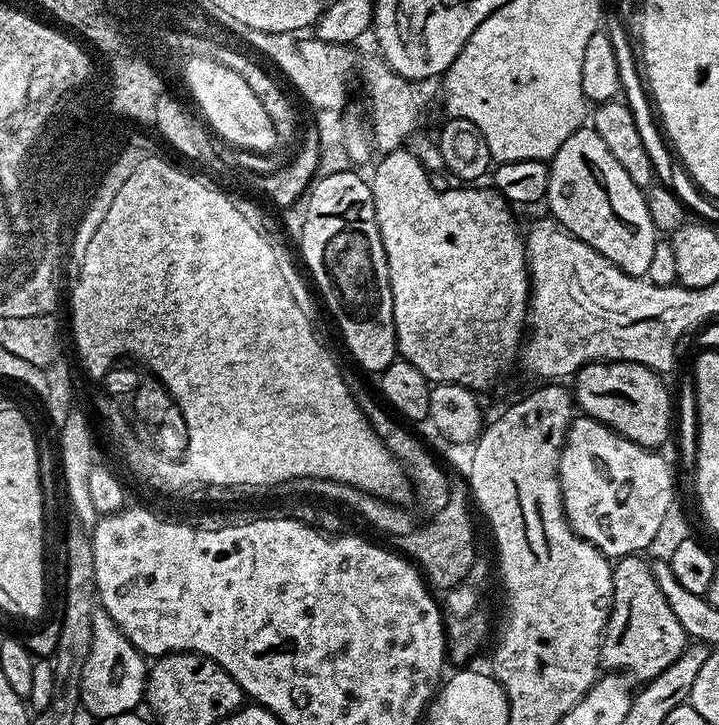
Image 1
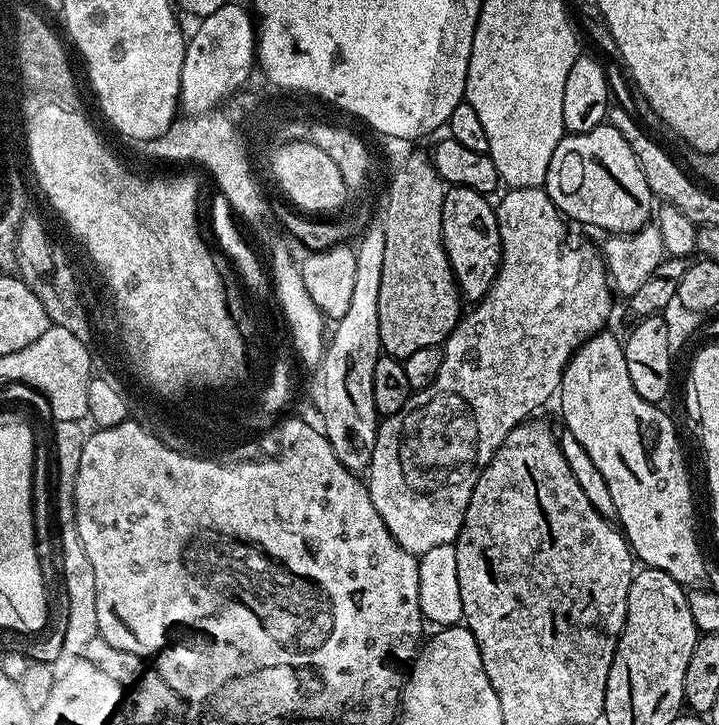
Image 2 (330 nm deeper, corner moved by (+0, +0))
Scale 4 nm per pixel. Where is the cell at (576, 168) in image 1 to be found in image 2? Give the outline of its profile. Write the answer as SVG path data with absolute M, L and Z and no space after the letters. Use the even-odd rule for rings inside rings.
M607 122L589 132L565 134L554 150L554 158L550 158L550 170L546 170L542 187L569 221L577 220L580 224L601 228L604 234L637 232L654 216L654 197L650 186L646 186L646 174L642 174L630 142L626 142L624 135Z

